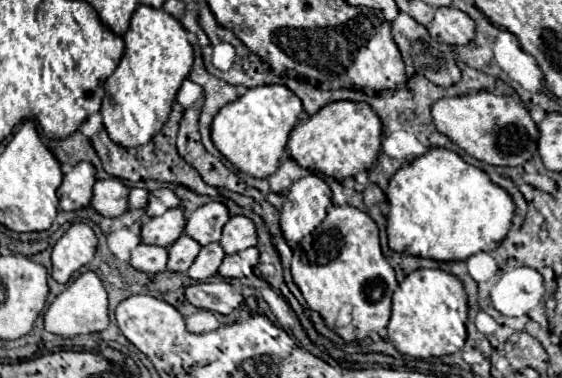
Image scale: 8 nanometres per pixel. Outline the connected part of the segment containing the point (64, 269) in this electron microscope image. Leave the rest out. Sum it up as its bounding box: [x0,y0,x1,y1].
[52,222,98,284]

